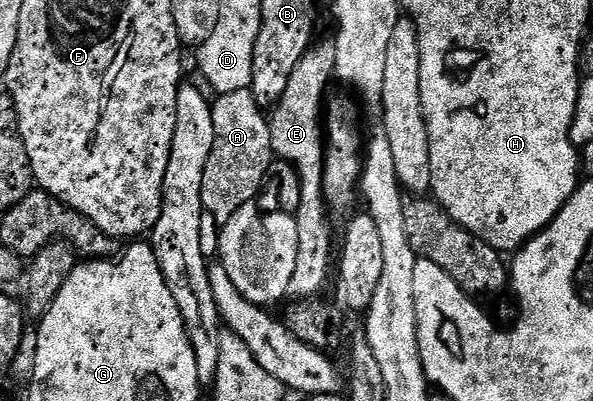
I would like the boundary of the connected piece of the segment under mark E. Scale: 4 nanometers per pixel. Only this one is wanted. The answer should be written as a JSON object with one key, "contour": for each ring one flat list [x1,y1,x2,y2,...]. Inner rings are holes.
{"contour":[[318,40,310,47,299,67,291,71,291,80,287,91,272,106,268,118,271,131,271,147,280,160,286,161,295,169,302,187,297,213,299,231,299,259,296,260,295,272,291,275,289,297,294,302,316,298,324,287,325,280,330,280,331,270,335,265,335,245,333,249,333,229,329,226,331,210,325,203,325,139,323,136,323,106,326,104,325,92,329,84,334,84,337,68,335,67,336,40],[322,104,322,105,321,105],[273,113,273,117,272,117],[330,268,330,269,329,269]]}

